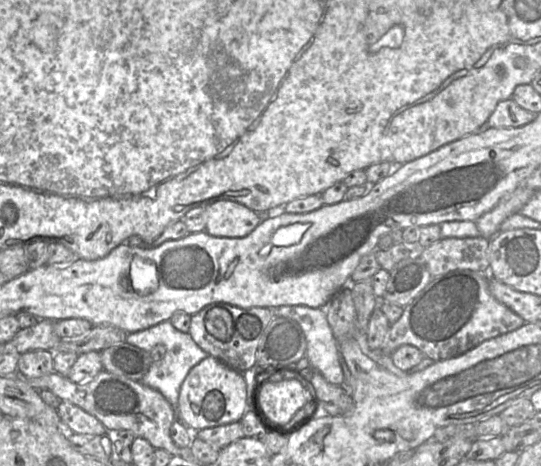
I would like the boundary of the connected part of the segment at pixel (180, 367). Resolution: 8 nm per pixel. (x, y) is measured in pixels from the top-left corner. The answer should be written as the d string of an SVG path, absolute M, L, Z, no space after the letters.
M169 320L144 330L128 333L126 342L147 352L150 352L157 344L165 346L165 357L160 361L153 361L148 372L140 382L159 391L176 410L177 418L180 387L189 371L204 358L208 357L209 354L195 343L188 332L177 330Z

